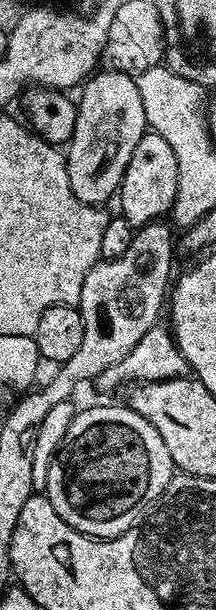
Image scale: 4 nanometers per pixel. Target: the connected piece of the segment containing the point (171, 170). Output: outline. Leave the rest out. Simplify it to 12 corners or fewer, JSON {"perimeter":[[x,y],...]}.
{"perimeter":[[160,134],[133,147],[117,202],[133,227],[166,218],[178,163]]}

